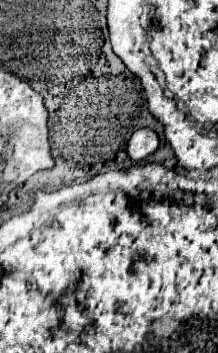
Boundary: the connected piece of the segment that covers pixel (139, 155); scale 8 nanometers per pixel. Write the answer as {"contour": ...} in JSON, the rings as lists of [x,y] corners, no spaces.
{"contour":[[[138,129],[136,133],[132,133],[132,137],[126,145],[126,153],[128,153],[130,161],[134,161],[134,163],[146,159],[156,149],[158,149],[158,135],[152,129]]]}

